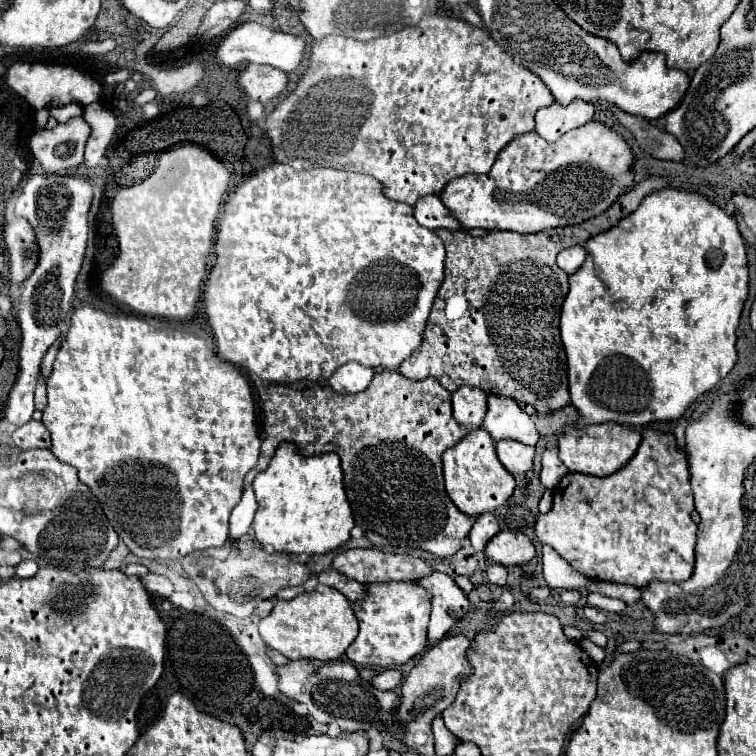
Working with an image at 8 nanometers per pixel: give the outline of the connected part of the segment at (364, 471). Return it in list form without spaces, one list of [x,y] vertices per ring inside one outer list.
[[[379,369],[371,385],[361,393],[337,393],[327,383],[315,383],[307,389],[291,389],[287,385],[269,385],[263,403],[265,425],[261,439],[261,455],[257,465],[245,475],[245,483],[253,483],[255,475],[265,471],[281,441],[297,445],[299,453],[311,457],[319,453],[337,453],[343,469],[343,485],[353,509],[355,525],[359,525],[375,547],[399,545],[423,549],[437,557],[451,557],[461,549],[461,541],[469,535],[475,519],[461,513],[447,497],[443,487],[441,455],[459,443],[469,429],[453,419],[451,393],[437,379],[413,381],[391,369]]]

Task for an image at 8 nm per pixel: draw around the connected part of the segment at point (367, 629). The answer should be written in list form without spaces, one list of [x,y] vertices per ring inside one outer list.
[[[405,581],[367,583],[365,587],[367,595],[359,603],[353,603],[353,611],[359,621],[359,635],[345,651],[349,661],[359,667],[391,669],[407,663],[415,655],[421,655],[427,643],[431,593],[417,583]]]

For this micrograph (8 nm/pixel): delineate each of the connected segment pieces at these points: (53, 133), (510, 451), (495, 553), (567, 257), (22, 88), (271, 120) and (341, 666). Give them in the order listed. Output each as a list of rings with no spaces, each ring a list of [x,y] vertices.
[[[73,117],[67,123],[55,125],[53,129],[37,131],[31,137],[29,147],[41,161],[45,173],[57,173],[83,163],[83,151],[89,135],[89,123],[83,117]]]
[[[497,441],[495,443],[495,451],[499,461],[503,463],[503,467],[511,473],[511,475],[519,475],[525,473],[533,467],[533,455],[535,455],[535,447],[523,445],[523,443],[515,443],[515,441]]]
[[[501,531],[485,547],[485,555],[499,565],[525,565],[537,551],[531,539],[521,531]]]
[[[573,245],[573,247],[567,247],[563,249],[559,255],[557,255],[557,265],[565,271],[565,273],[575,273],[585,261],[585,249],[583,245]]]
[[[13,63],[7,73],[3,75],[3,85],[11,89],[13,93],[25,97],[27,103],[31,103],[35,109],[51,109],[67,103],[79,103],[89,105],[97,101],[101,85],[85,75],[83,71],[69,67],[69,65],[43,65],[43,63]]]
[[[431,13],[431,15],[425,15],[421,19],[421,23],[417,23],[417,25],[405,27],[401,31],[395,31],[391,35],[383,35],[383,37],[377,37],[377,39],[365,41],[365,43],[343,37],[343,35],[327,35],[319,41],[313,41],[311,55],[309,55],[309,69],[301,75],[295,89],[269,111],[269,115],[265,117],[265,127],[267,127],[269,139],[271,139],[273,159],[277,163],[291,165],[293,169],[335,167],[339,163],[339,169],[343,169],[343,171],[353,171],[353,173],[363,173],[363,175],[375,177],[383,185],[383,195],[387,199],[411,205],[423,195],[431,195],[431,193],[439,195],[443,191],[443,187],[459,175],[465,175],[469,171],[471,173],[491,171],[491,165],[495,163],[497,153],[517,135],[533,131],[533,113],[539,111],[541,107],[549,107],[551,103],[555,103],[555,99],[553,99],[551,91],[547,89],[547,85],[535,73],[531,73],[523,65],[517,65],[511,59],[511,55],[507,55],[483,29],[471,27],[467,21]]]
[[[309,659],[289,661],[287,665],[275,665],[279,677],[279,691],[297,701],[307,705],[309,713],[319,723],[337,723],[341,731],[385,731],[389,735],[399,733],[399,719],[397,719],[397,705],[399,697],[393,691],[379,691],[369,681],[361,681],[357,669],[349,661],[331,661],[319,663]]]

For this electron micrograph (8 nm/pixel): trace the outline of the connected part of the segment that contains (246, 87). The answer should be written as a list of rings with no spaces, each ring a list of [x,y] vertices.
[[[251,63],[241,71],[239,85],[251,99],[269,103],[269,101],[277,101],[285,91],[287,75],[275,67]]]

